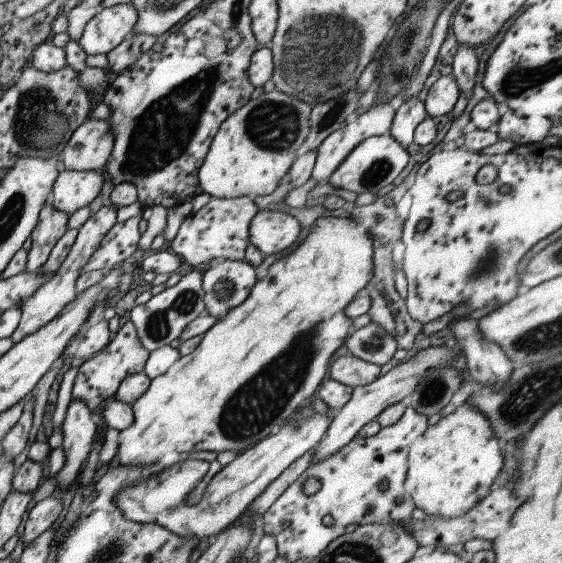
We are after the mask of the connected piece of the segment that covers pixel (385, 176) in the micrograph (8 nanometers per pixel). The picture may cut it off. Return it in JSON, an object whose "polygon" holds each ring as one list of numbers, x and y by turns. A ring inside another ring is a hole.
{"polygon":[[389,132,385,135,367,137,349,151,345,160,327,178,327,183,333,188,351,190,355,194,376,193,381,188,389,186,397,178,397,174,405,168,407,162,409,162,407,150]]}

